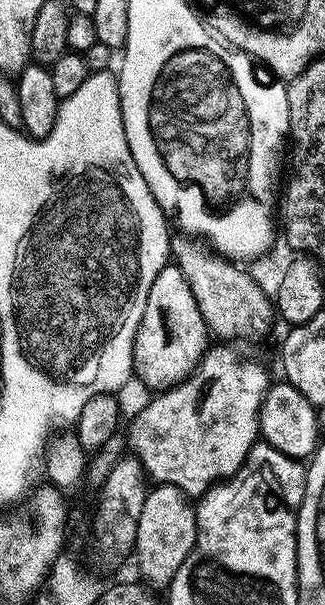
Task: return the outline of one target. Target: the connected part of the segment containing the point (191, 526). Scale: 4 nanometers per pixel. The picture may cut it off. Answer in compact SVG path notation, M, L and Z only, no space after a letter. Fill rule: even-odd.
M156 484L145 495L142 502L142 514L138 514L138 534L134 557L140 567L143 583L148 586L171 584L174 574L182 566L182 562L190 554L196 541L196 509L193 501L169 484Z

